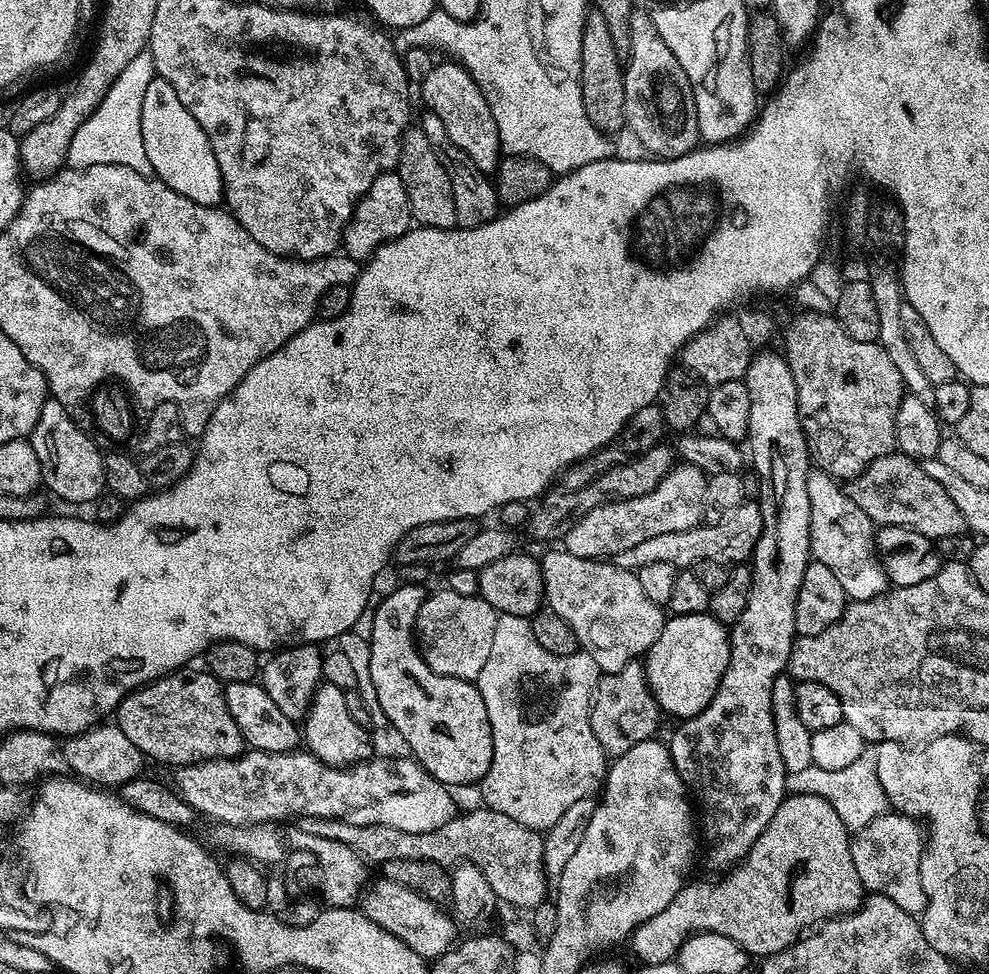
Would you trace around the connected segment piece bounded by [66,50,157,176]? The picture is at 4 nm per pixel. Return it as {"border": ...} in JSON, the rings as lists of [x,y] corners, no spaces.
{"border":[[[145,50],[138,54],[138,58],[130,58],[126,68],[118,74],[115,82],[108,85],[106,94],[100,99],[100,104],[91,114],[84,117],[78,126],[74,138],[68,147],[67,167],[89,168],[90,166],[106,166],[117,164],[118,166],[130,166],[130,170],[138,170],[138,174],[152,176],[150,158],[146,158],[146,146],[142,146],[142,98],[146,98],[146,86],[156,75],[156,63],[152,60],[151,51]]]}

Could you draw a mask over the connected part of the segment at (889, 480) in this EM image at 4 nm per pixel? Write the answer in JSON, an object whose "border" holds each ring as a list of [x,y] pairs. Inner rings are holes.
{"border":[[[899,450],[867,464],[854,479],[847,481],[846,491],[854,506],[864,511],[873,525],[913,528],[934,542],[966,531],[962,514],[946,490],[926,474],[923,466]]]}

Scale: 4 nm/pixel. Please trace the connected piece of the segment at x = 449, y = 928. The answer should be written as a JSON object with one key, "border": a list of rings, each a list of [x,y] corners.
{"border":[[[383,878],[377,880],[377,884],[372,882],[367,885],[362,896],[362,911],[370,922],[394,934],[394,938],[398,938],[410,950],[425,958],[438,958],[457,943],[457,921],[441,905],[422,898],[406,886],[398,886],[398,882],[393,880]]]}

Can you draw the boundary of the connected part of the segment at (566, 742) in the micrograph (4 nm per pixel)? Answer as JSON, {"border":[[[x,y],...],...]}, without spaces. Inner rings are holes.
{"border":[[[499,614],[494,626],[494,642],[490,646],[490,654],[482,666],[482,674],[478,674],[475,680],[476,689],[482,694],[482,702],[486,702],[486,718],[490,718],[490,734],[494,742],[494,754],[490,762],[490,770],[486,770],[484,779],[478,785],[478,791],[482,799],[483,807],[492,808],[498,814],[506,814],[506,818],[514,818],[514,822],[522,822],[522,826],[535,828],[537,830],[547,830],[574,806],[574,802],[582,802],[593,795],[592,791],[599,789],[605,782],[605,773],[610,763],[609,757],[605,756],[598,738],[594,738],[594,730],[590,726],[590,714],[592,713],[592,695],[596,692],[596,683],[600,681],[602,673],[600,667],[590,658],[590,654],[583,650],[578,650],[574,654],[559,656],[550,654],[550,650],[545,650],[534,638],[532,621],[527,616],[518,614]]]}

